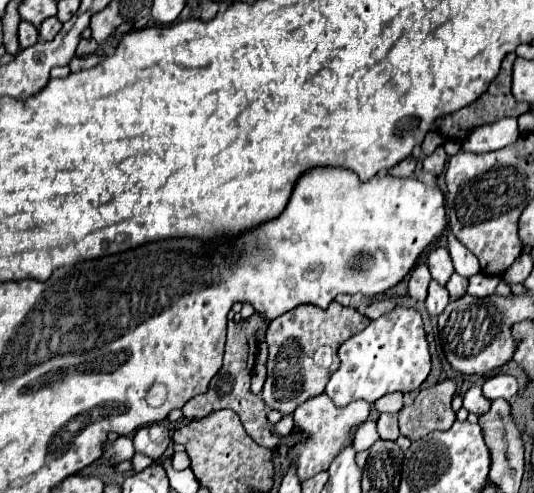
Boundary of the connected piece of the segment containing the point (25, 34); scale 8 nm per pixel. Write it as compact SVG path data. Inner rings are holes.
M21 21L19 23L19 45L21 49L27 49L31 45L35 45L39 39L39 31L35 25L31 25L29 21Z

